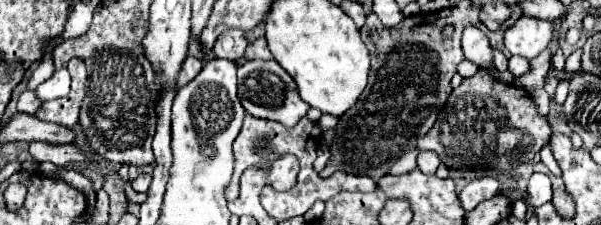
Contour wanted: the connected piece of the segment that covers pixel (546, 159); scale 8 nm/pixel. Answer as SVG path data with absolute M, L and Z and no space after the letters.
M545 146L545 148L541 150L541 162L543 162L555 176L561 176L561 168L557 166L557 162L555 162L555 158L553 158L549 146Z

